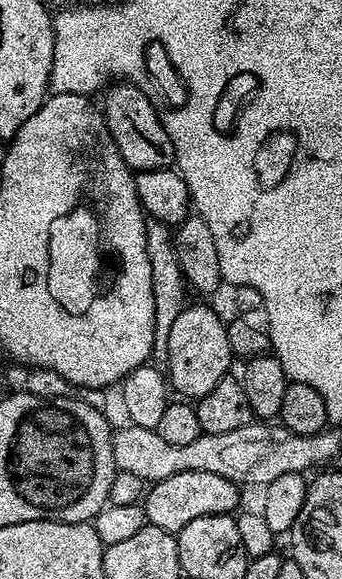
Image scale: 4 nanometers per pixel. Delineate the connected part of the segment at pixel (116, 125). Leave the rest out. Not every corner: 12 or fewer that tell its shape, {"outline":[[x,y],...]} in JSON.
{"outline":[[134,84],[105,91],[106,127],[131,171],[175,165],[163,119]]}

